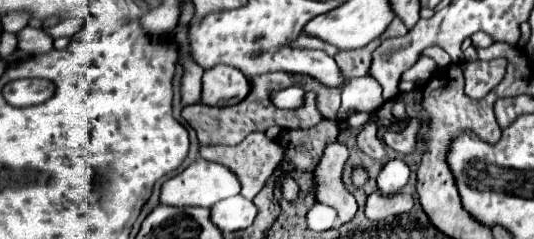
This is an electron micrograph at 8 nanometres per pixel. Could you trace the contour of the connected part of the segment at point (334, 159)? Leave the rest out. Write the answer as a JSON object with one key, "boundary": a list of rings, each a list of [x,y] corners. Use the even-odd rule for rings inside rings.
{"boundary":[[[331,143],[315,169],[317,201],[335,207],[341,223],[349,223],[357,213],[357,201],[343,183],[343,169],[347,157],[347,147],[343,147],[341,143]]]}

